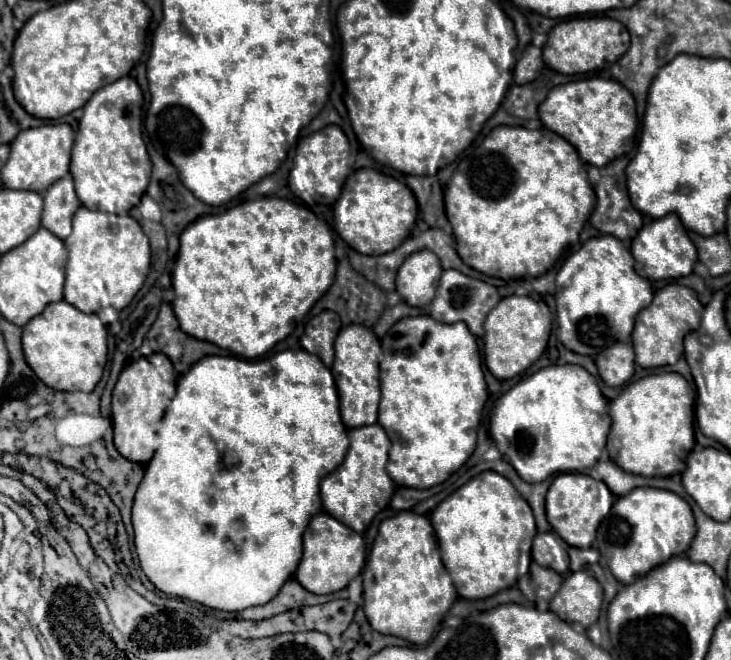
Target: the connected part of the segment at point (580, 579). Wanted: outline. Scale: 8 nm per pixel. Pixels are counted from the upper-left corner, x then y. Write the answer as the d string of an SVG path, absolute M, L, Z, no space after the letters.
M585 570L581 572L573 572L565 578L565 582L561 584L561 590L553 596L553 600L549 602L549 608L565 622L571 624L581 624L583 628L591 626L597 622L599 614L601 614L601 604L603 604L603 588L601 584Z

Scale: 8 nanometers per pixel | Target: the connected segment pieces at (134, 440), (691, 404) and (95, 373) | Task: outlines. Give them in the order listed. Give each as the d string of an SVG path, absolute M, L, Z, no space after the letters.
M151 354L149 358L141 356L122 370L115 388L113 388L113 430L115 430L115 448L119 454L131 462L147 464L157 448L157 426L175 394L177 372L171 360L165 354Z
M677 372L651 374L627 384L621 394L609 404L611 414L611 432L609 432L606 449L609 456L619 468L631 474L641 476L671 476L685 470L685 458L695 446L695 390L689 382Z
M53 302L23 326L23 352L33 372L53 390L91 392L107 362L107 330L97 314L85 314L69 302Z

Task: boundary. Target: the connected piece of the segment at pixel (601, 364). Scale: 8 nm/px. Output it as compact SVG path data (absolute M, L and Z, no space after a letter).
M617 342L597 356L599 376L607 386L623 386L635 370L635 352L631 344Z

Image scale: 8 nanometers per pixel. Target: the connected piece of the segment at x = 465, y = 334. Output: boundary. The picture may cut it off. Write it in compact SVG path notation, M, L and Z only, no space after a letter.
M431 316L403 318L391 326L389 334L381 340L381 402L379 424L385 428L391 440L389 450L389 476L399 486L431 488L445 482L461 464L473 454L477 428L483 406L489 393L481 370L481 356L475 336L463 322L441 324Z

